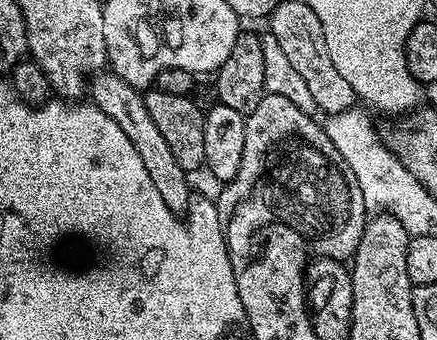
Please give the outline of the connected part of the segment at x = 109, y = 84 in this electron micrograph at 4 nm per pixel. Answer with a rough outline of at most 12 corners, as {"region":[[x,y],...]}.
{"region":[[102,71],[91,102],[135,146],[176,216],[190,205],[188,173],[148,114],[145,96]]}

